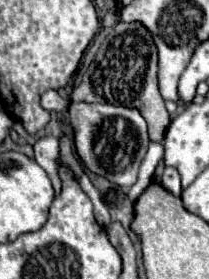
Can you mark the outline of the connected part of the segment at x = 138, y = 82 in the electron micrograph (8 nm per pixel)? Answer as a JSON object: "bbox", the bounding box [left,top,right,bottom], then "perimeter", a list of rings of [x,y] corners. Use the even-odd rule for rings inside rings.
{"bbox":[71,22,171,140],"perimeter":[[[119,22],[111,28],[105,42],[99,46],[95,60],[89,64],[79,86],[71,92],[71,102],[101,102],[101,96],[109,104],[135,106],[147,118],[151,140],[163,140],[171,122],[165,102],[157,88],[157,48],[151,32],[139,22]]]}

